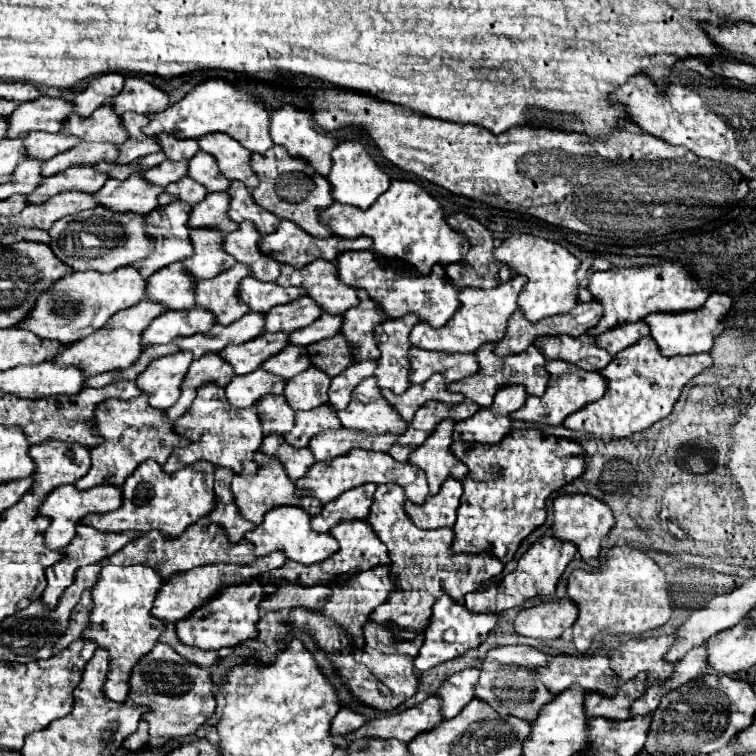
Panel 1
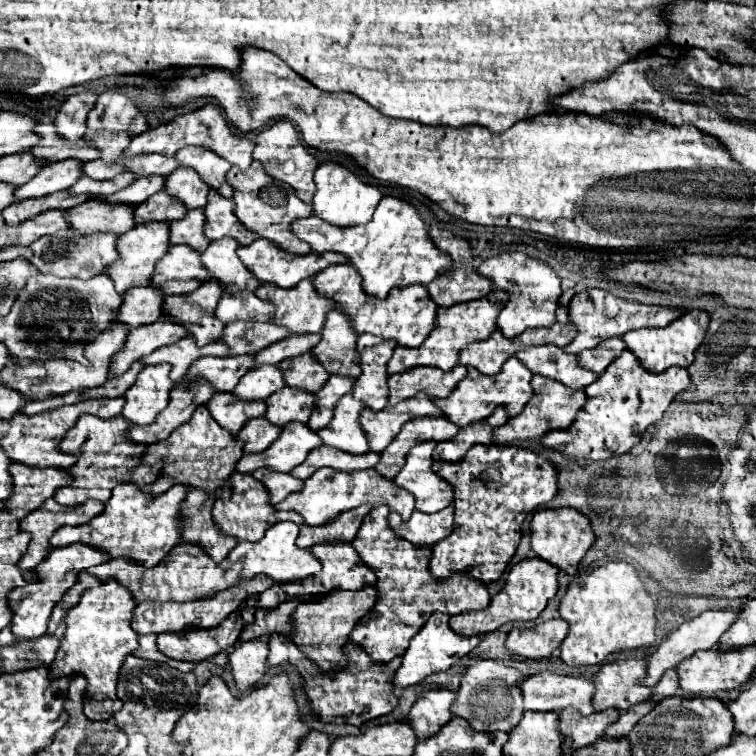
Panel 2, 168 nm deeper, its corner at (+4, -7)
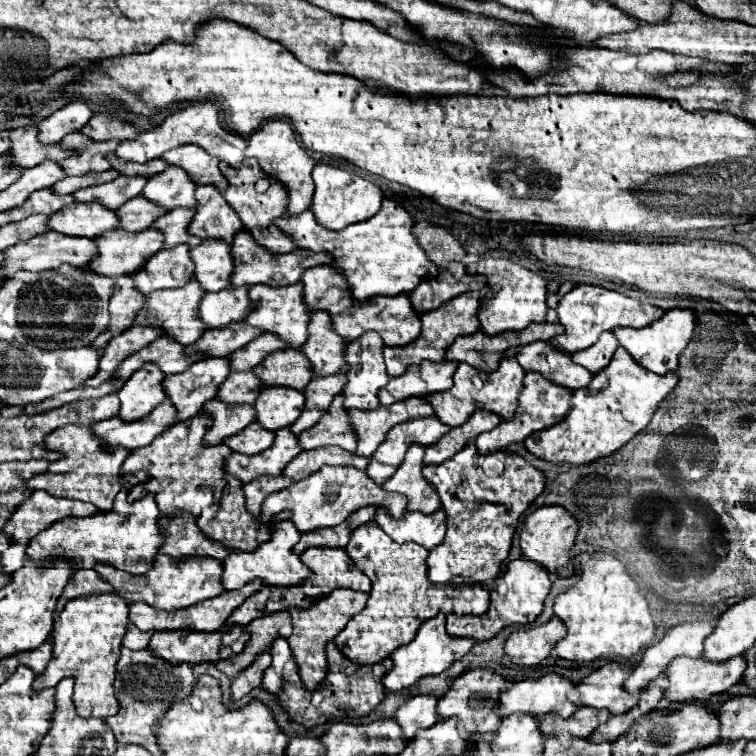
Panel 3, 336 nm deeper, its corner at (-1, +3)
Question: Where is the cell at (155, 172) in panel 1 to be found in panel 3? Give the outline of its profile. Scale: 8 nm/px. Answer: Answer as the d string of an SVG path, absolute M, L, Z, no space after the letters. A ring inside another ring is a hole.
M119 176L117 180L107 182L107 184L81 188L73 194L73 198L79 202L97 200L99 204L105 204L105 208L117 210L121 204L125 204L125 200L139 196L145 184L147 184L147 176Z

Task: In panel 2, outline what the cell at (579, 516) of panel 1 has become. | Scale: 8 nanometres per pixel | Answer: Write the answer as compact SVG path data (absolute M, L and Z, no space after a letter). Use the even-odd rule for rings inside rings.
M556 508L556 510L538 510L530 522L530 548L536 558L546 560L548 564L560 568L566 574L576 574L580 558L594 544L596 536L590 528L590 520L574 508Z

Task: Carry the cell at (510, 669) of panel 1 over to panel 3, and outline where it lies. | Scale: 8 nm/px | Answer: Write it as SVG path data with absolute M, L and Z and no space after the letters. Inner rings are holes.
M473 668L463 672L459 678L453 680L449 692L445 692L439 698L437 704L437 714L445 720L449 716L457 716L457 728L459 732L465 736L465 740L469 740L469 736L473 732L489 732L489 730L497 730L501 726L501 712L499 712L499 694L505 690L505 686L509 686L509 682L497 674L491 668Z

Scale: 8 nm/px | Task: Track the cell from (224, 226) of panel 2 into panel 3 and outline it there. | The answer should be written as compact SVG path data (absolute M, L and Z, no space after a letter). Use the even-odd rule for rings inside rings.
M205 184L197 188L197 214L189 224L189 232L199 238L219 238L231 242L243 224L225 200L225 196L213 186Z

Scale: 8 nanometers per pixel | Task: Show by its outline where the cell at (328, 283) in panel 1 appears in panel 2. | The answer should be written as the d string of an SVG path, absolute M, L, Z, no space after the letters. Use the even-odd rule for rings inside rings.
M310 280L300 282L298 286L294 286L292 290L280 290L278 286L272 284L260 284L254 292L260 300L268 300L274 304L274 314L272 314L272 322L278 326L284 326L290 334L318 334L324 326L324 318L328 314L328 310L336 308L336 302L324 298L322 294L316 294L314 286Z

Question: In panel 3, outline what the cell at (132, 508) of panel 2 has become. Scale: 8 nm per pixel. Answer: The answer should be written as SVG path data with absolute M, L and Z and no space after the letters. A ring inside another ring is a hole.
M121 488L109 512L99 512L91 518L59 520L29 542L27 554L37 564L43 564L47 556L67 556L69 560L77 562L77 568L93 568L95 562L107 562L131 574L145 574L153 568L153 560L165 542L157 522L159 506L153 494L147 494L135 502L127 502L127 488Z

